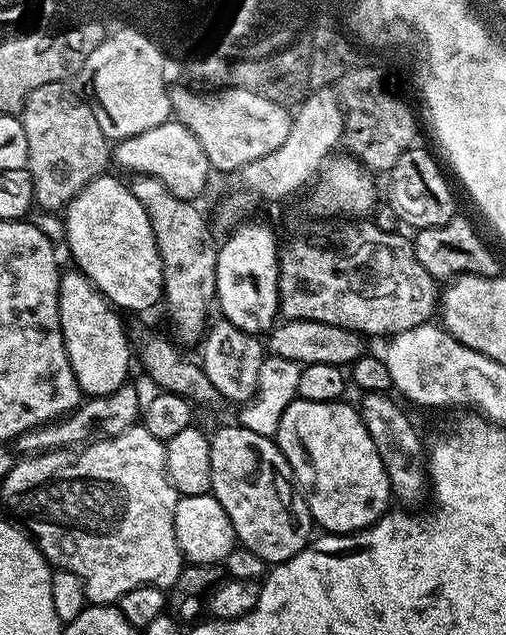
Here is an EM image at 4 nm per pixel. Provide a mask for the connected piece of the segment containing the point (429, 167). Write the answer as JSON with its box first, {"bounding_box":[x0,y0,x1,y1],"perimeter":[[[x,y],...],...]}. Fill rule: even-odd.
{"bounding_box":[389,149,457,230],"perimeter":[[[419,149],[406,150],[389,171],[391,178],[389,204],[393,212],[397,212],[399,221],[404,227],[411,226],[410,228],[415,230],[424,230],[434,226],[444,226],[450,218],[456,217],[457,210],[455,210],[455,194],[447,183],[448,175],[444,167],[442,165],[439,167],[435,163],[434,153],[431,155],[429,151]]]}

